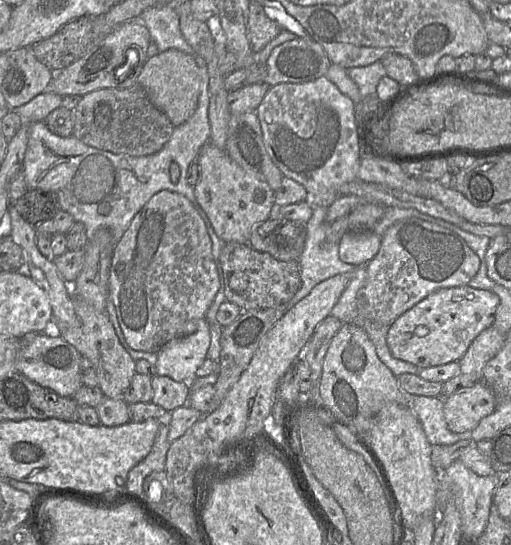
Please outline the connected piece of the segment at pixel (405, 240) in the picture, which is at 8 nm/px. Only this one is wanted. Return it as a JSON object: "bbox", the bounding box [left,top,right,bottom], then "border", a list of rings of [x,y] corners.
{"bbox":[352,217,479,377],"border":[[[416,217],[401,220],[384,232],[377,255],[366,264],[367,278],[357,293],[357,317],[352,323],[366,331],[374,344],[377,356],[396,377],[403,373],[419,374],[420,368],[391,354],[386,341],[390,326],[429,294],[439,289],[468,285],[479,268],[478,255],[452,230]]]}

